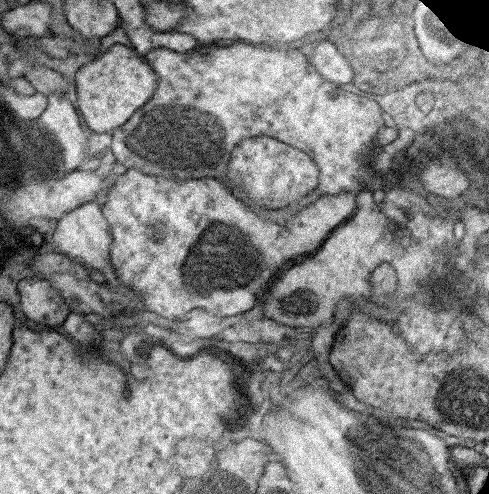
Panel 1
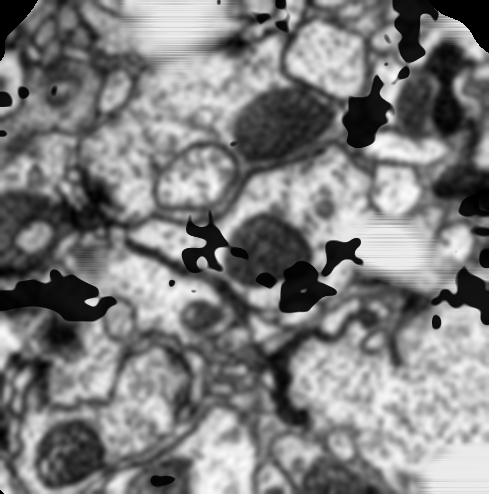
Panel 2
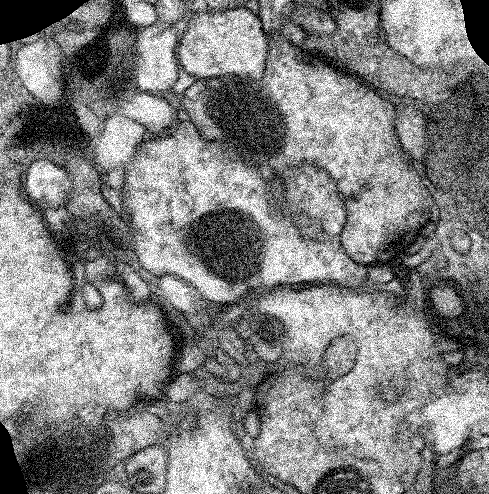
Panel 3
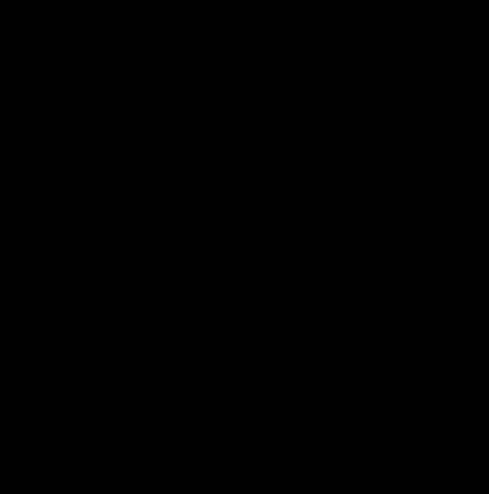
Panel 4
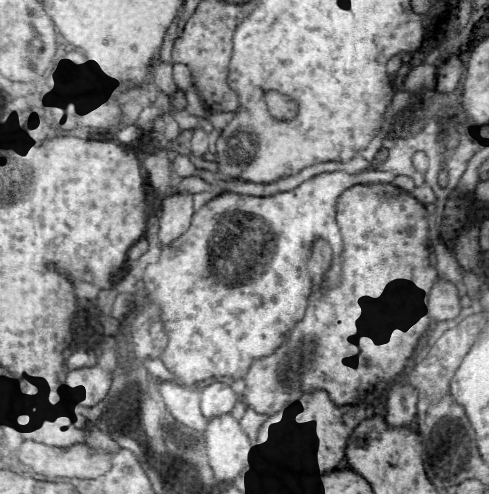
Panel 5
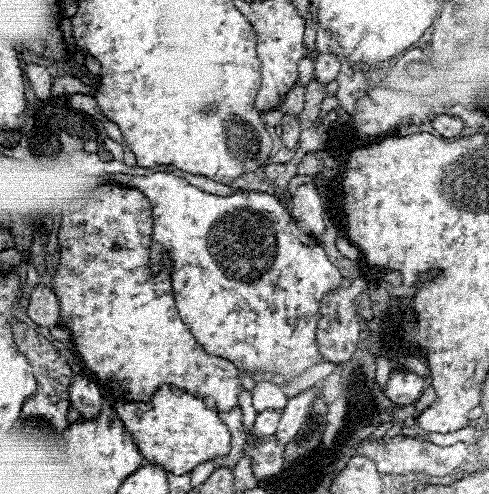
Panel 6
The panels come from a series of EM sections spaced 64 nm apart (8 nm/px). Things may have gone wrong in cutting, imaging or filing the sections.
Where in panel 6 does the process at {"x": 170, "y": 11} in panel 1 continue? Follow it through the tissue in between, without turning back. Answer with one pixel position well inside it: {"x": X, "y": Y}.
{"x": 86, "y": 397}

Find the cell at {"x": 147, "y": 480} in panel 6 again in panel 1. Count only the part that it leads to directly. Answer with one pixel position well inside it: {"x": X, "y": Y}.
{"x": 84, "y": 11}

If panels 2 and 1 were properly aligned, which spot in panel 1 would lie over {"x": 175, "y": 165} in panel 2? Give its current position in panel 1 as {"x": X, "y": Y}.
{"x": 290, "y": 150}

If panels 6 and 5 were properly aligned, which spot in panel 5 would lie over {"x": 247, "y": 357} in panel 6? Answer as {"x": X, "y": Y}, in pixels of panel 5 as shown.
{"x": 241, "y": 357}

